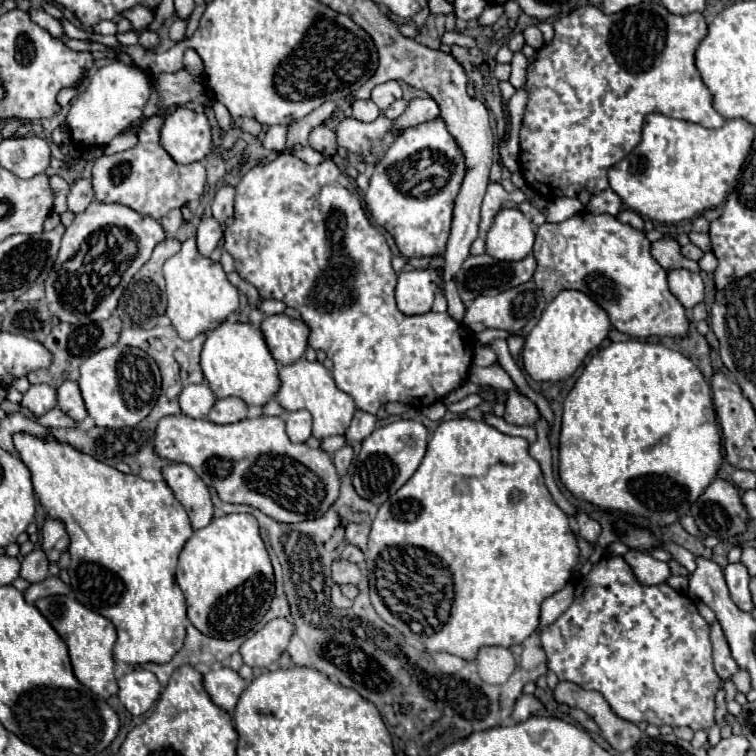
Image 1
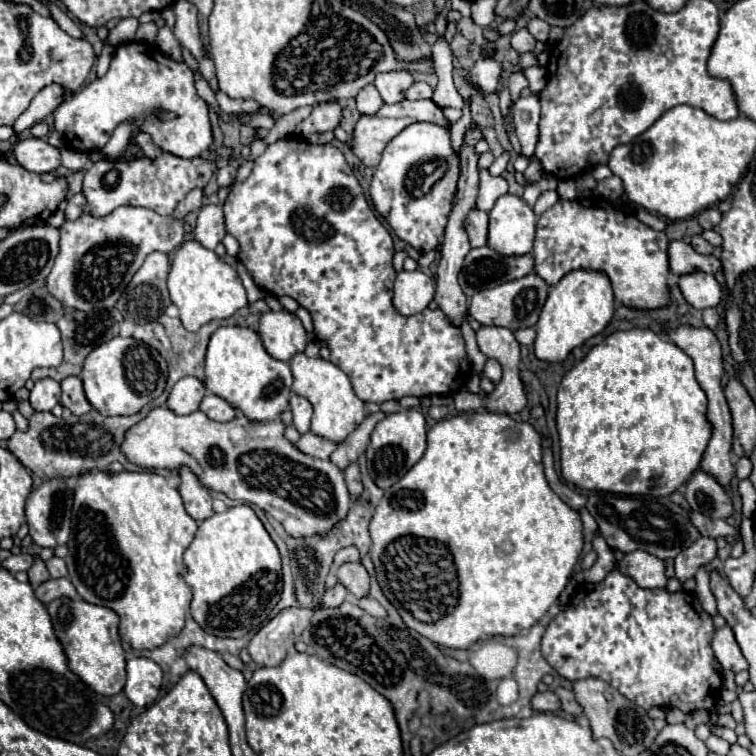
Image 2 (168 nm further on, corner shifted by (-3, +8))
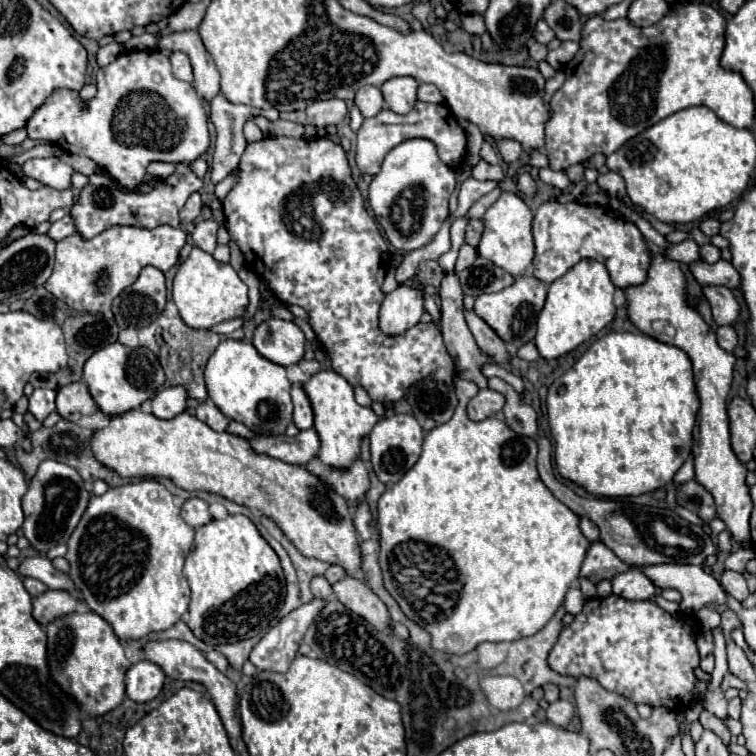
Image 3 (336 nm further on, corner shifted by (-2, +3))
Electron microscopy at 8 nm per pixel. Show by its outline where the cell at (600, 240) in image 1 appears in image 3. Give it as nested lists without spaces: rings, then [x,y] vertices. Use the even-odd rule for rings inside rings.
[[[577,201],[543,203],[533,217],[533,239],[535,239],[535,259],[533,275],[543,283],[553,283],[581,259],[601,261],[615,287],[629,287],[645,281],[645,271],[651,263],[649,243],[643,239],[641,231],[631,223],[615,215],[609,207],[601,205],[581,205]]]

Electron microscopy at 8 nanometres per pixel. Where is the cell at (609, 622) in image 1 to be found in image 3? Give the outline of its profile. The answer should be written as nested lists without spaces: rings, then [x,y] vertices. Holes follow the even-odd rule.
[[[617,595],[587,599],[583,611],[563,629],[559,641],[551,649],[549,665],[561,675],[593,677],[605,689],[633,703],[685,711],[697,699],[693,695],[697,681],[693,669],[699,665],[695,625],[691,617],[679,615],[677,619],[653,601],[633,603]]]

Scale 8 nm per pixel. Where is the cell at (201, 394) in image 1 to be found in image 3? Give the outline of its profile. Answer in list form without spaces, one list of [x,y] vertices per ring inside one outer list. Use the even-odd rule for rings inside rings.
[[[169,387],[151,399],[151,413],[159,419],[171,419],[187,407],[187,393],[183,387]]]

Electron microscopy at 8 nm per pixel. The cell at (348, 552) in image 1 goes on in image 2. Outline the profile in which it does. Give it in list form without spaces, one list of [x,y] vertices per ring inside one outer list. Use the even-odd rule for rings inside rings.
[[[346,546],[342,548],[336,556],[334,556],[334,568],[338,568],[344,562],[358,562],[360,560],[360,552],[356,546]]]

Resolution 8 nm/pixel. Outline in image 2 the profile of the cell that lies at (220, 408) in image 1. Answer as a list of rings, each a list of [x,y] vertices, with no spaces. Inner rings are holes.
[[[216,394],[204,396],[204,400],[200,404],[200,410],[206,412],[216,422],[228,422],[228,420],[236,418],[236,414],[238,414],[238,410],[234,410],[234,406],[230,406],[224,398],[220,398]]]

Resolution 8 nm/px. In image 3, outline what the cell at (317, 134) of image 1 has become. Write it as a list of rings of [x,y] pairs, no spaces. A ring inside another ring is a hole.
[[[327,99],[327,101],[313,101],[307,107],[307,123],[315,127],[337,125],[347,115],[347,107],[343,99]]]

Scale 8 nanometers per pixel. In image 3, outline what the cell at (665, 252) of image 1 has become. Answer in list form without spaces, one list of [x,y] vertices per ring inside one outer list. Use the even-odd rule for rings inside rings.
[[[697,261],[691,265],[691,273],[701,285],[721,285],[727,289],[737,289],[741,283],[739,271],[729,261],[717,261],[713,265],[705,261]]]

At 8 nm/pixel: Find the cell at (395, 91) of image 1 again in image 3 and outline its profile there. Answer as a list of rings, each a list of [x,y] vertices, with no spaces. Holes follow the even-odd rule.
[[[397,77],[397,79],[389,79],[381,85],[381,93],[385,97],[385,103],[391,111],[405,115],[413,109],[415,101],[417,101],[417,79],[413,77]]]

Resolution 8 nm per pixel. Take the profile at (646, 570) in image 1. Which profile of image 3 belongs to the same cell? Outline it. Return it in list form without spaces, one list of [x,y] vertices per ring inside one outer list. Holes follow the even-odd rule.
[[[629,569],[617,575],[613,581],[613,595],[621,595],[629,601],[647,601],[655,595],[655,585],[639,569]]]

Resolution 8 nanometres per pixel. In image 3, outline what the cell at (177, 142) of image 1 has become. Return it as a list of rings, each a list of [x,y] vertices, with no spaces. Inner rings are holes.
[[[157,49],[125,51],[125,53],[121,53],[113,63],[109,63],[107,67],[101,67],[101,69],[97,71],[97,95],[87,103],[85,109],[83,109],[83,103],[81,103],[77,91],[67,91],[67,89],[59,89],[59,91],[55,91],[55,93],[45,101],[45,105],[39,107],[39,109],[35,111],[35,115],[29,119],[29,123],[27,123],[27,135],[29,135],[29,139],[33,139],[33,141],[45,141],[45,143],[49,141],[49,143],[57,145],[59,149],[63,149],[63,151],[67,151],[67,153],[77,153],[77,155],[83,155],[83,157],[93,159],[93,161],[95,161],[99,167],[103,167],[103,169],[105,169],[105,171],[107,171],[107,173],[109,173],[109,175],[111,175],[111,177],[113,177],[123,189],[129,189],[129,191],[137,189],[137,187],[143,183],[143,179],[145,179],[145,175],[147,175],[147,165],[149,165],[149,163],[153,163],[153,161],[191,163],[191,161],[195,161],[199,155],[203,155],[203,153],[207,151],[207,147],[209,147],[207,113],[205,113],[205,107],[203,107],[199,95],[195,93],[195,89],[193,89],[189,83],[177,79],[177,77],[171,73],[169,57],[161,55]]]

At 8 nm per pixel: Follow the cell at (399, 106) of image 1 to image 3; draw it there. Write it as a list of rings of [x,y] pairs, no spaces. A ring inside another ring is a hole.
[[[419,83],[417,97],[419,101],[427,101],[427,103],[443,103],[443,95],[437,91],[435,85],[429,85],[429,83]]]

